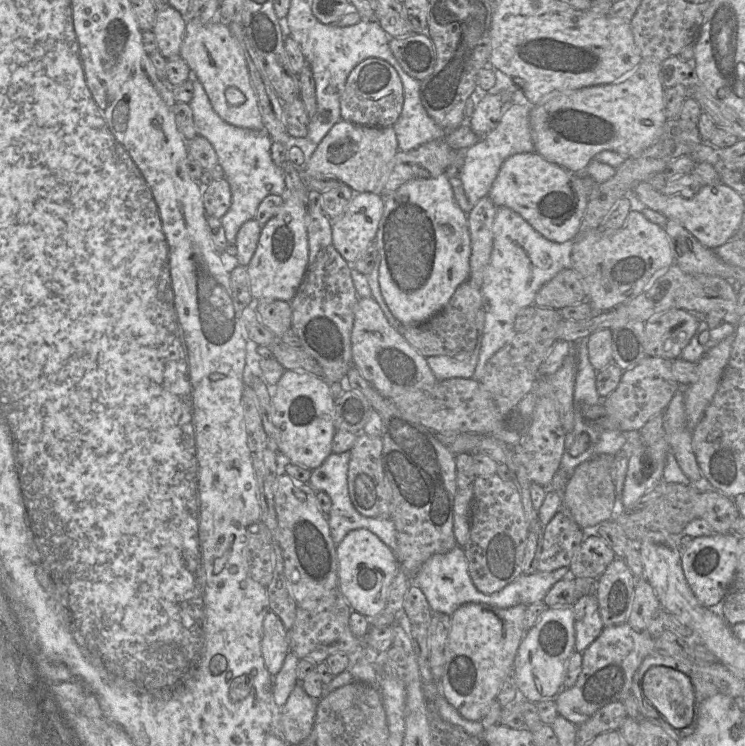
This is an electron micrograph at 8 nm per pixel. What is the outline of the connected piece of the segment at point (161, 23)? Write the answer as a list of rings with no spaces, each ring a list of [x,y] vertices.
[[[170,5],[157,11],[152,29],[160,53],[165,58],[180,55],[187,19]]]

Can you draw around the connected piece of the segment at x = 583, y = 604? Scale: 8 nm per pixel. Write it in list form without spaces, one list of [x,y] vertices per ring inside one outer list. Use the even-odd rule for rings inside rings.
[[[595,594],[579,598],[572,606],[575,629],[575,651],[582,653],[602,632],[604,625]]]

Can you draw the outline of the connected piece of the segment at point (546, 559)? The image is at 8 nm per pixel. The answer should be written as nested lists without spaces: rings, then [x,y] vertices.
[[[561,508],[544,527],[537,572],[553,572],[569,567],[585,537],[584,530]]]

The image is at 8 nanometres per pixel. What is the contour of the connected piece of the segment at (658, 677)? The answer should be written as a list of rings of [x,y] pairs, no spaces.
[[[653,666],[644,674],[642,691],[669,725],[683,729],[692,723],[694,690],[684,673],[666,666]]]

